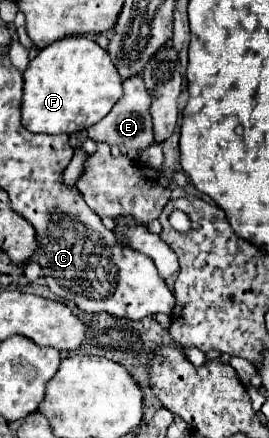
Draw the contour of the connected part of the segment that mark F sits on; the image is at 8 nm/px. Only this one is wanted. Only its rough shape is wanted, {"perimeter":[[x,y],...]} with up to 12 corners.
{"perimeter":[[88,37],[58,39],[24,71],[22,125],[76,133],[122,97]]}

